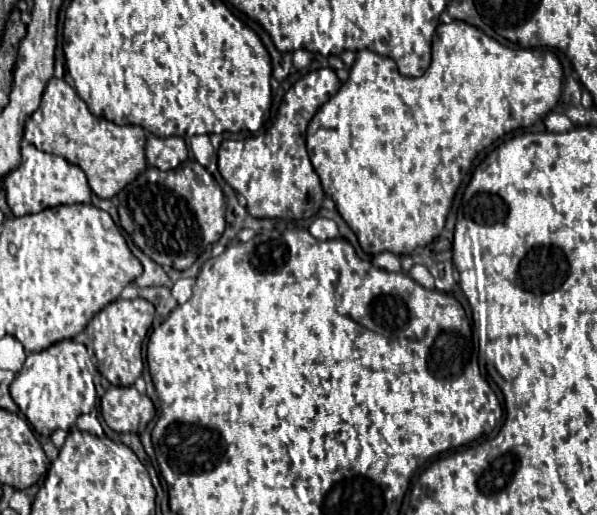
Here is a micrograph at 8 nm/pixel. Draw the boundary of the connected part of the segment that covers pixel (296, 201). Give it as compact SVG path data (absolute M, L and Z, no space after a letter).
M332 69L310 71L286 91L278 117L270 129L244 141L222 141L218 149L218 171L246 197L246 209L252 217L310 219L320 211L324 191L306 151L306 127L320 105L336 95L338 89L340 79Z

